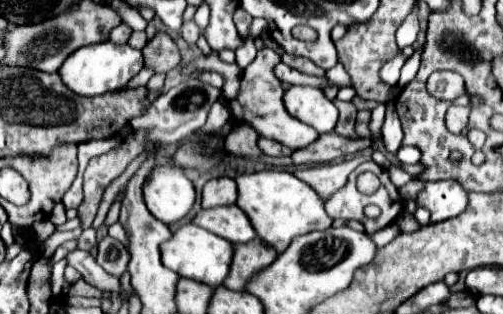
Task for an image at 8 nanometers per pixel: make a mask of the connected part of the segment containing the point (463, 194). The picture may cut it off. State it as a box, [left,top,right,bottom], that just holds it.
[417,181,467,223]

